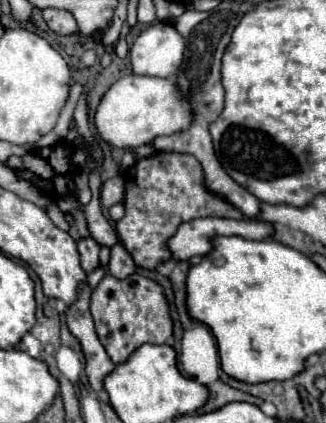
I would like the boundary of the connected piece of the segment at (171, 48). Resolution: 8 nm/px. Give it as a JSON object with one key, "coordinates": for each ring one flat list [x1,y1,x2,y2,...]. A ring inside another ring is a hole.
{"coordinates":[[155,21,133,43,129,57,135,75,175,77,185,43,169,21]]}

